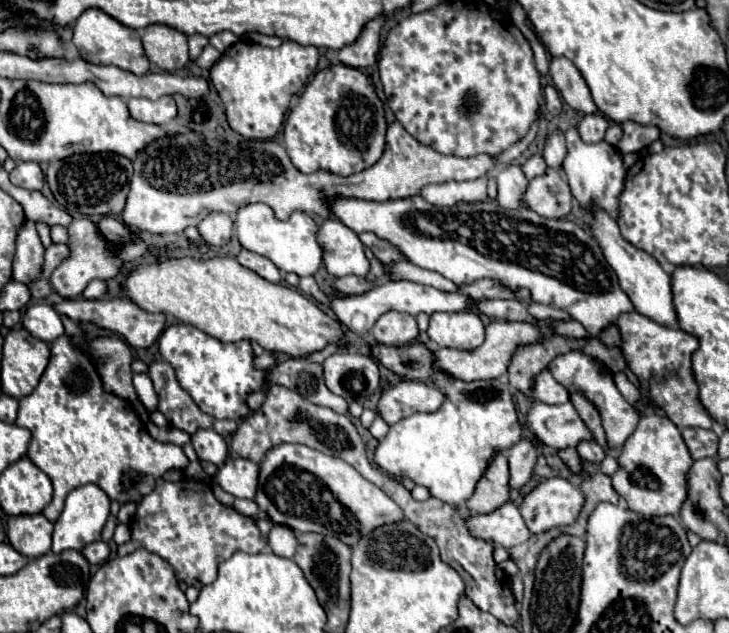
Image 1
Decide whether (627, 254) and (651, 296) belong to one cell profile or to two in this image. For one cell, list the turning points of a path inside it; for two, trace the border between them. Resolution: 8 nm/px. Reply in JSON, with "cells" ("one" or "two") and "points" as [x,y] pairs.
{"cells":"one","points":[[637,273]]}

